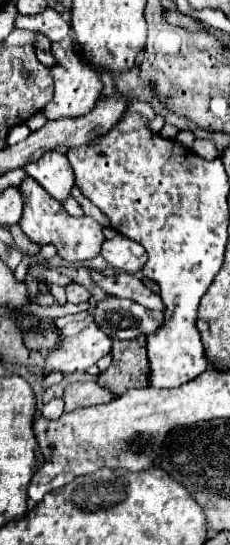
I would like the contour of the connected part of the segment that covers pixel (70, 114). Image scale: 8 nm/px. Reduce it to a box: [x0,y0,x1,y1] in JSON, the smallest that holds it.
[43,38,103,120]

